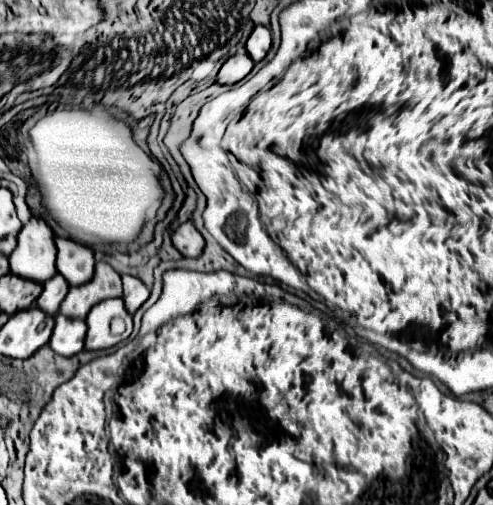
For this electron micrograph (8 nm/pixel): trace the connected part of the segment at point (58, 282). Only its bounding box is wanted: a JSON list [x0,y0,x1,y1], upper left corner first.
[37,274,69,316]

